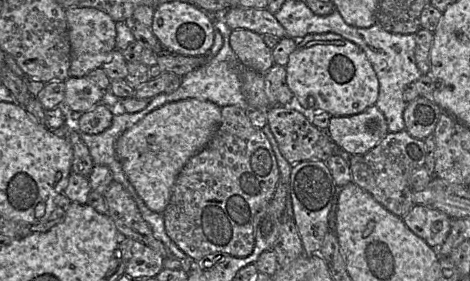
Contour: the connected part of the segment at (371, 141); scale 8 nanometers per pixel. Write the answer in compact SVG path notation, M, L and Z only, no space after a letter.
M374 105L356 115L331 117L327 132L340 151L351 156L375 148L389 130L384 114Z

